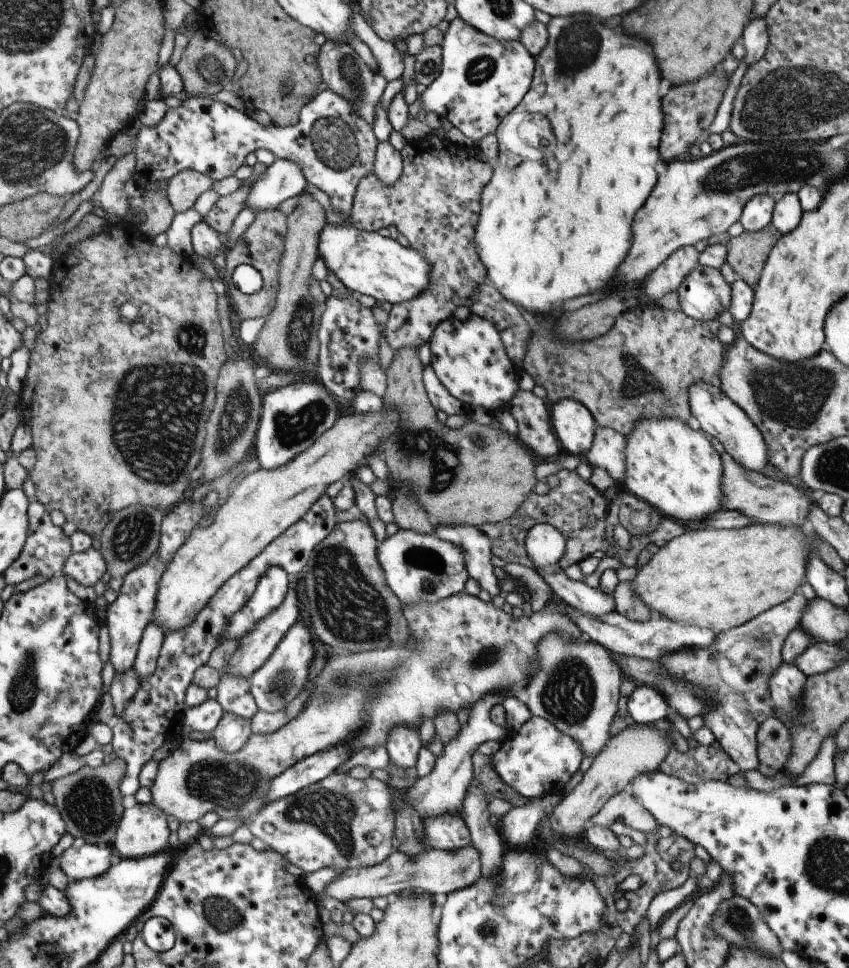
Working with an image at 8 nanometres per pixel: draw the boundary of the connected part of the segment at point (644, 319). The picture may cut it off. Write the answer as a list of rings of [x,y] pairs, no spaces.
[[[636,306],[635,310],[627,310],[621,313],[611,325],[607,334],[601,334],[595,342],[579,340],[573,342],[569,348],[569,342],[559,340],[555,334],[555,324],[547,316],[533,314],[537,330],[531,332],[527,340],[522,358],[522,369],[534,384],[545,390],[543,401],[549,404],[561,402],[563,398],[571,398],[584,406],[594,419],[596,427],[605,427],[615,430],[623,438],[631,432],[635,422],[643,418],[677,418],[681,422],[692,425],[691,412],[687,406],[687,394],[689,386],[695,382],[713,384],[719,388],[718,370],[725,346],[717,339],[717,335],[709,331],[709,328],[698,320],[687,316],[681,311],[668,311],[658,306]]]

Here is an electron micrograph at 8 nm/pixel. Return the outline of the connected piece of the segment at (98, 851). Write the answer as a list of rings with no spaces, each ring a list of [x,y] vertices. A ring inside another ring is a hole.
[[[85,843],[79,848],[71,846],[59,856],[59,868],[69,881],[79,882],[79,880],[93,880],[110,869],[110,855],[113,849],[109,845],[97,845]]]

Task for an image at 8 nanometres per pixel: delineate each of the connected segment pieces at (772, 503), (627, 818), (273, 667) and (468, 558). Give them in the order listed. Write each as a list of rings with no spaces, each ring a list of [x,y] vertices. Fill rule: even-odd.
[[[729,454],[720,455],[723,464],[723,478],[721,478],[721,506],[723,510],[735,510],[742,516],[747,516],[755,523],[766,524],[791,524],[791,526],[801,526],[807,521],[807,514],[811,506],[817,506],[817,495],[819,493],[803,494],[797,486],[791,482],[780,482],[773,478],[765,477],[759,472],[745,470],[739,466]]]
[[[627,790],[611,796],[595,815],[584,822],[583,828],[585,831],[596,825],[609,828],[614,822],[643,833],[655,830],[658,824]]]
[[[297,620],[285,635],[279,640],[277,646],[261,668],[259,668],[247,680],[249,692],[253,696],[256,710],[273,713],[283,710],[295,696],[298,696],[306,689],[307,670],[313,660],[313,644],[311,644],[311,634],[307,626]]]
[[[434,526],[433,530],[439,540],[459,542],[468,576],[477,581],[480,589],[487,591],[491,597],[501,594],[499,582],[489,563],[489,538],[485,534],[473,526]]]

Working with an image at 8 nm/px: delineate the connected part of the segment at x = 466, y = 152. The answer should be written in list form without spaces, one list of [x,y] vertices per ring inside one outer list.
[[[429,134],[421,140],[407,141],[399,154],[402,162],[399,180],[393,186],[385,186],[373,174],[363,176],[357,184],[351,210],[349,210],[349,222],[354,228],[377,232],[381,228],[394,226],[397,233],[403,236],[403,242],[407,242],[407,246],[421,252],[431,264],[431,274],[427,280],[429,284],[419,292],[419,296],[411,298],[409,302],[393,305],[388,313],[382,333],[384,344],[391,352],[399,348],[417,350],[419,346],[428,342],[439,322],[450,318],[459,306],[468,307],[473,300],[476,300],[475,288],[479,284],[485,284],[485,268],[475,254],[473,228],[477,224],[479,194],[492,174],[492,165],[483,160],[477,160],[477,153],[473,147],[463,148],[450,143],[443,137],[437,138],[435,135]]]

